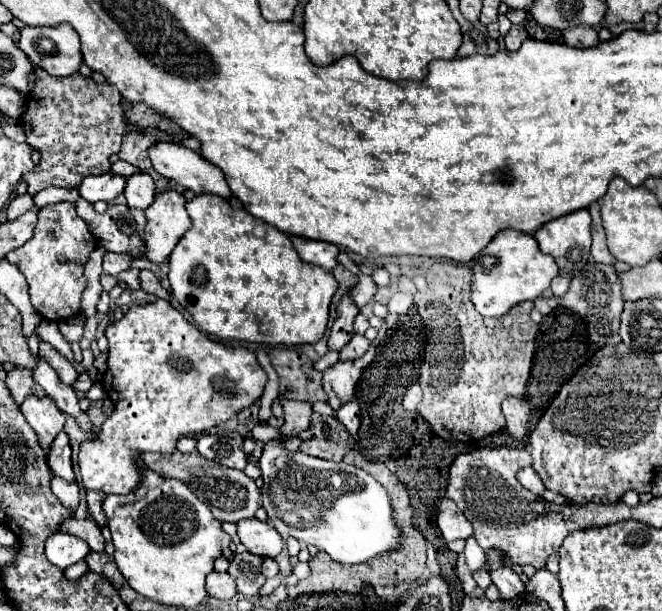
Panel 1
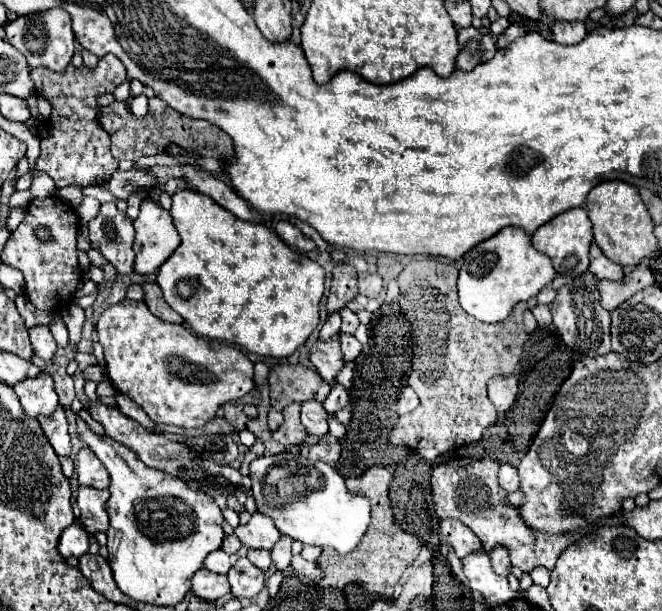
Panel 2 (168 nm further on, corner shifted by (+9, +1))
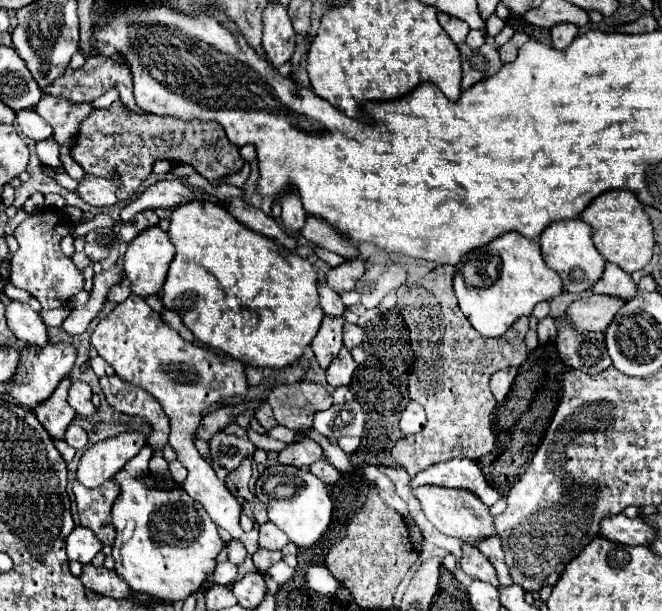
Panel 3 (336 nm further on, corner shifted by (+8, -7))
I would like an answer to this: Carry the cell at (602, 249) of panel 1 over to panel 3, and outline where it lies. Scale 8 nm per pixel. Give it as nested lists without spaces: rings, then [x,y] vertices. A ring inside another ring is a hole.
[[[609,262],[605,266],[601,280],[593,286],[593,292],[603,294],[603,296],[615,296],[615,298],[621,298],[621,300],[627,302],[627,300],[637,296],[637,286],[627,272],[623,272],[617,264],[613,266]]]

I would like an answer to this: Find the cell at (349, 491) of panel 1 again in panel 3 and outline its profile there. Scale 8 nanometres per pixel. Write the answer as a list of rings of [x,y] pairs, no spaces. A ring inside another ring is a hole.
[[[273,466],[273,470],[267,468],[257,478],[255,496],[267,506],[269,520],[277,528],[281,528],[293,544],[301,548],[313,546],[331,524],[333,504],[327,486],[321,484],[321,480],[317,480],[317,476],[313,476],[307,468],[295,468],[295,466],[279,466],[279,468]],[[275,478],[281,478],[279,486],[275,486]]]

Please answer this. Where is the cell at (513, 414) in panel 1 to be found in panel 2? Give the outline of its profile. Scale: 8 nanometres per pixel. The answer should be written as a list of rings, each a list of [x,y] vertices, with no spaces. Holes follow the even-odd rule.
[[[496,376],[488,382],[488,398],[490,402],[496,406],[498,414],[504,414],[512,408],[512,404],[516,402],[516,384],[518,384],[518,376]]]

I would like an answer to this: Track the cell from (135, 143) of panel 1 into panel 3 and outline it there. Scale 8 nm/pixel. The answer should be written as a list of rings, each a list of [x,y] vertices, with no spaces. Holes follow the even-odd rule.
[[[121,102],[111,104],[105,110],[93,110],[81,124],[77,144],[71,150],[71,158],[83,166],[87,174],[111,178],[117,174],[115,192],[119,200],[127,200],[137,194],[143,180],[149,178],[151,168],[157,160],[173,160],[191,164],[211,184],[235,174],[243,168],[239,148],[229,142],[219,122],[181,120],[173,116],[155,116],[147,112],[131,112]],[[131,150],[131,152],[129,152]],[[133,162],[133,164],[129,164]]]

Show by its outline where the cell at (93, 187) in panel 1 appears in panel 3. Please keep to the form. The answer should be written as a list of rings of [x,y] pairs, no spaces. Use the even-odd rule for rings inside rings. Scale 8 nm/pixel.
[[[161,180],[161,182],[151,184],[143,194],[135,196],[131,200],[131,204],[123,208],[121,220],[129,222],[137,212],[141,212],[145,208],[153,208],[153,210],[157,210],[157,208],[177,208],[177,206],[191,202],[191,200],[193,200],[193,192],[183,182]]]

